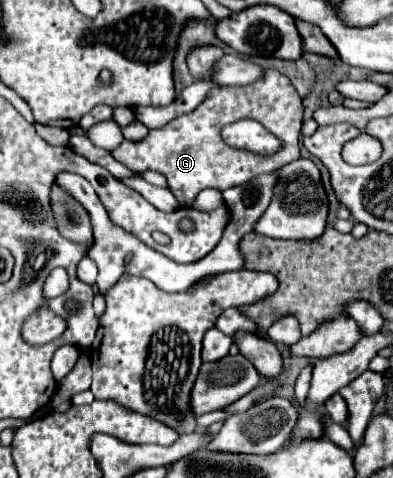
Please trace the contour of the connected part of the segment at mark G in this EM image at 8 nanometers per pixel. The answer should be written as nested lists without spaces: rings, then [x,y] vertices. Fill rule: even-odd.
[[[267,69],[261,81],[249,87],[219,87],[213,89],[207,99],[197,107],[197,111],[189,115],[181,115],[167,123],[161,129],[149,131],[149,137],[131,143],[123,141],[115,151],[113,157],[129,167],[135,173],[143,173],[147,169],[159,171],[167,179],[167,187],[175,195],[181,207],[191,207],[197,193],[201,189],[213,187],[225,191],[235,187],[237,183],[247,183],[253,175],[261,175],[265,171],[275,171],[295,159],[299,159],[299,133],[303,121],[303,103],[291,81],[275,69]],[[239,119],[255,119],[263,123],[273,135],[277,135],[285,147],[269,157],[261,159],[249,151],[237,151],[221,139],[221,129],[225,123],[235,123]]]

